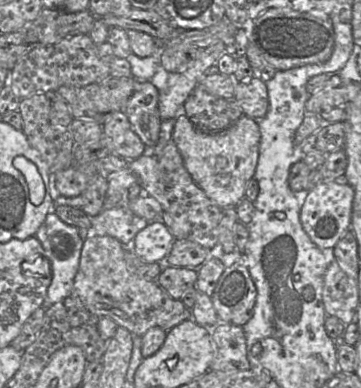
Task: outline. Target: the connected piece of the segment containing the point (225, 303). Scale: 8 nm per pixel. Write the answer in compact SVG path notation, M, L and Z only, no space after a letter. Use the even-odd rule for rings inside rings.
M246 261L226 266L211 296L219 321L243 327L252 317L256 286Z

